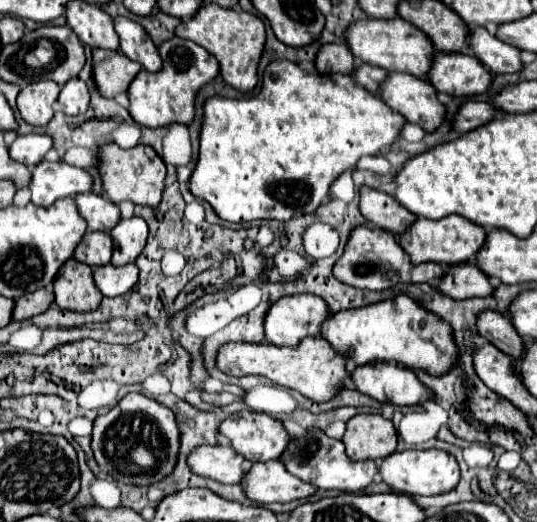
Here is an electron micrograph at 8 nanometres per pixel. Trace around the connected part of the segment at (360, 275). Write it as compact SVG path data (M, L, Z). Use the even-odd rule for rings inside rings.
M353 228L349 234L349 240L345 244L345 250L341 258L333 266L333 274L337 280L355 286L355 288L367 288L367 290L387 290L399 282L435 282L443 276L441 264L419 264L413 266L409 260L409 254L397 244L395 236L391 232L385 232L381 228Z

